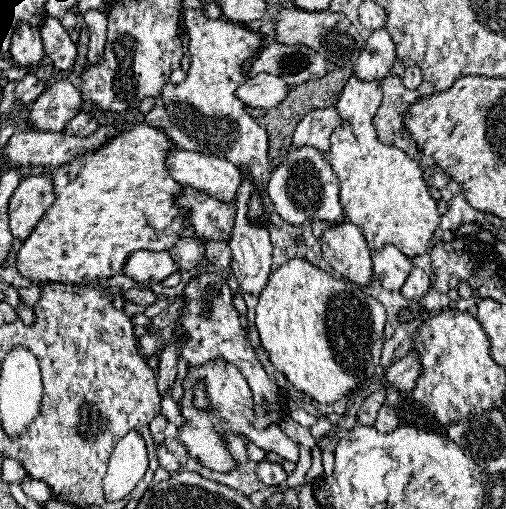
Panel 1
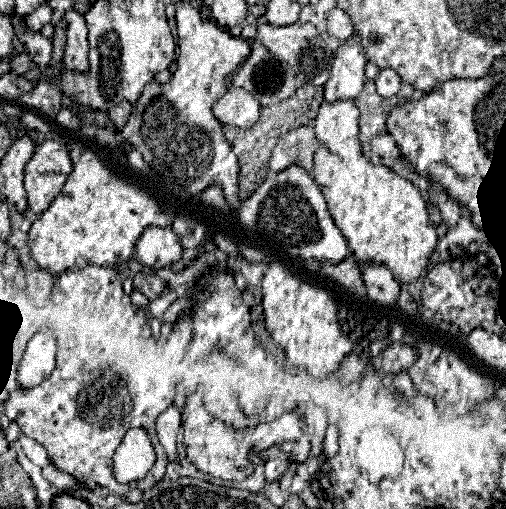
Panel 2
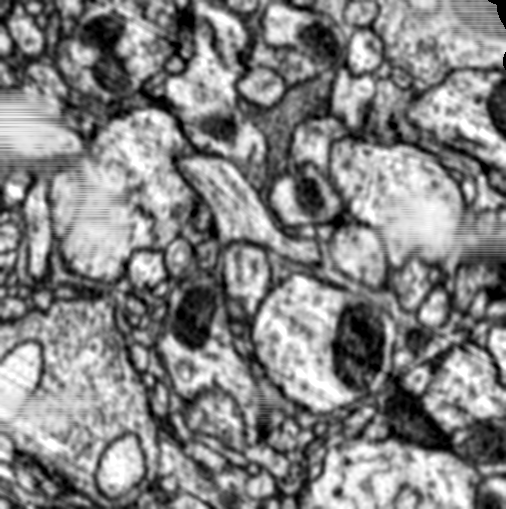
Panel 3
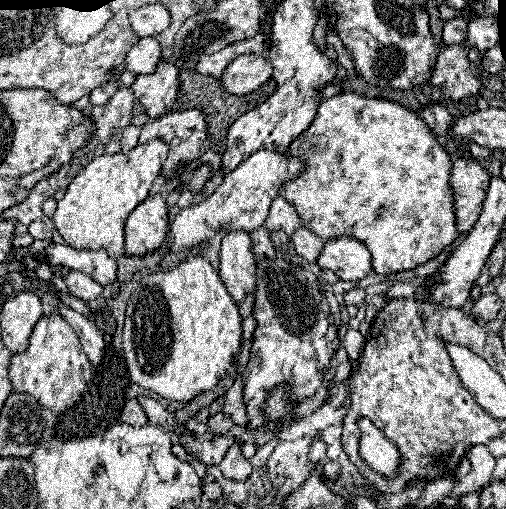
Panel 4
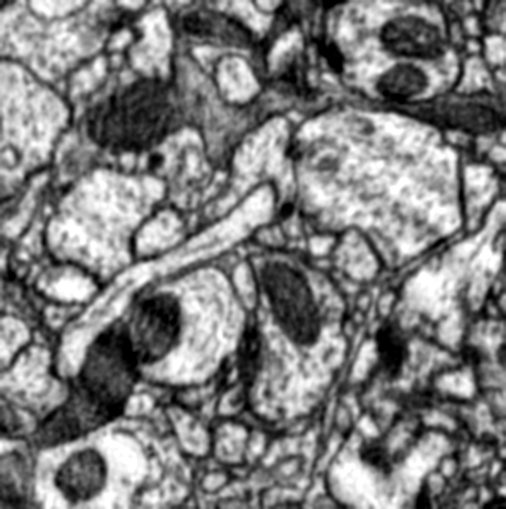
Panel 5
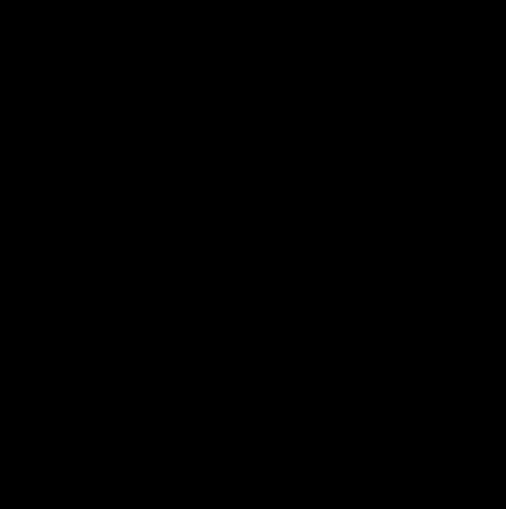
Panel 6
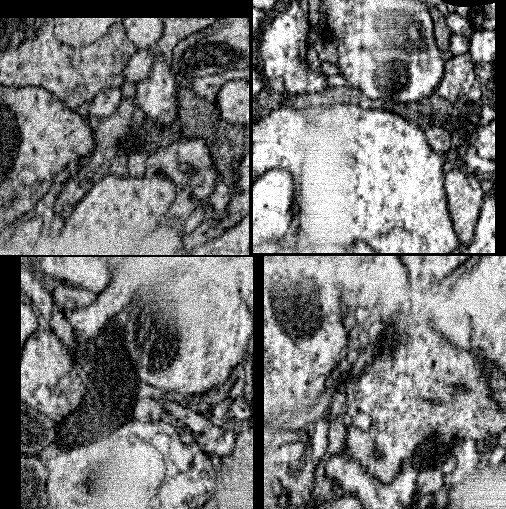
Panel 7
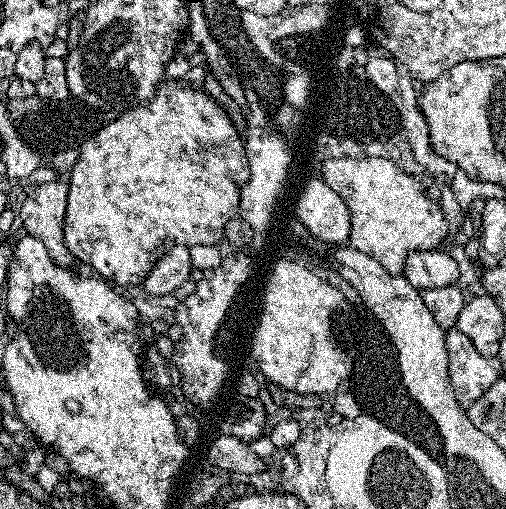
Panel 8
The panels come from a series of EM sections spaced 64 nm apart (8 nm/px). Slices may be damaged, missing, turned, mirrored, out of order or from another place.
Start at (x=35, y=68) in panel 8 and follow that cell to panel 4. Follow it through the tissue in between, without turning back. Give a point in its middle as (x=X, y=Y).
(x=482, y=33)

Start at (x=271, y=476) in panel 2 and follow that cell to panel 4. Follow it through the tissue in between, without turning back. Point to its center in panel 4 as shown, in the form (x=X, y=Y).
(x=232, y=465)

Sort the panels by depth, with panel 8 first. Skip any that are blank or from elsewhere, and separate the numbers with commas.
8, 5, 7, 4, 3, 1, 2

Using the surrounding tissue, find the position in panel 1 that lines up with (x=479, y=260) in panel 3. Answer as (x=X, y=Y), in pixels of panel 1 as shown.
(x=456, y=253)

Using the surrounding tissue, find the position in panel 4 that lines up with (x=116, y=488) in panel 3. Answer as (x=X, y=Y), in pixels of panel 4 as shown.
(x=389, y=478)

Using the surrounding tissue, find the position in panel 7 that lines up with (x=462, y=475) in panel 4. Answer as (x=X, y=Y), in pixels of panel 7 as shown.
(x=452, y=472)

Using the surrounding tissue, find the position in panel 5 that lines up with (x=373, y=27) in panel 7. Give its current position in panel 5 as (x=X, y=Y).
(x=378, y=38)

